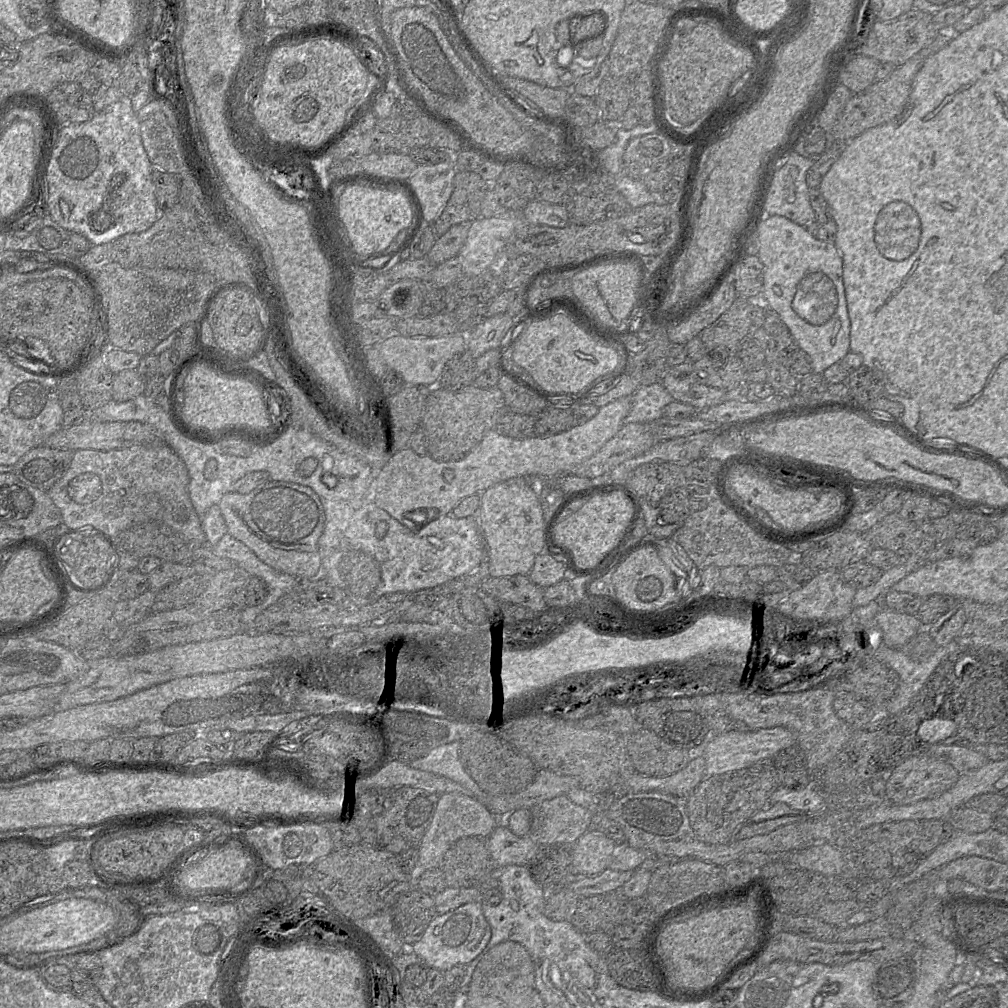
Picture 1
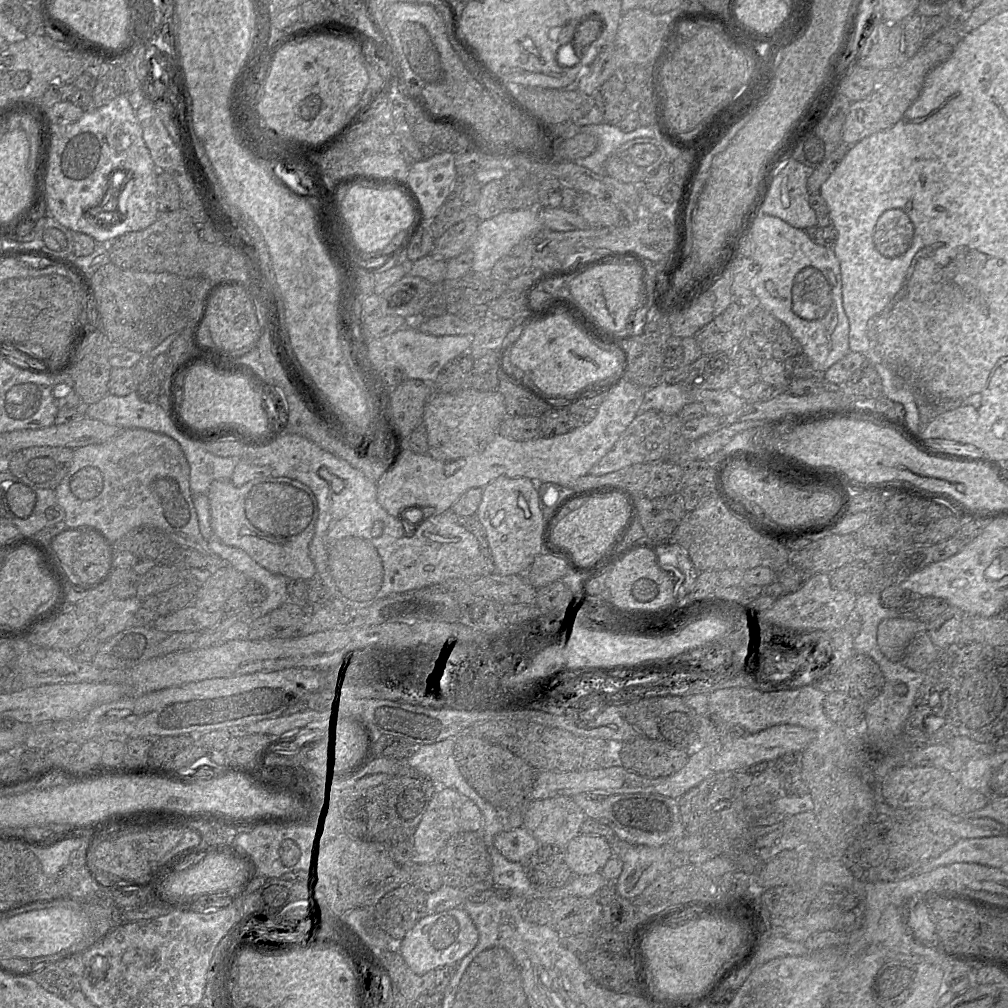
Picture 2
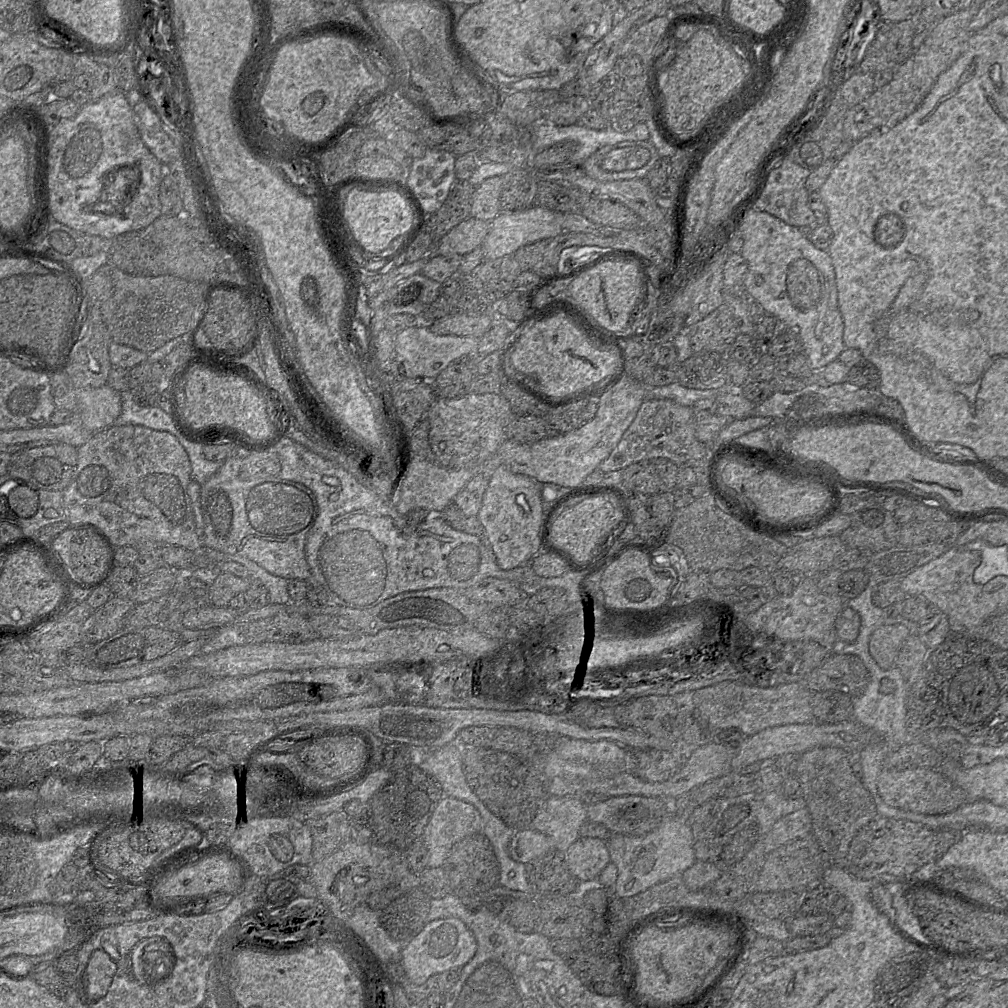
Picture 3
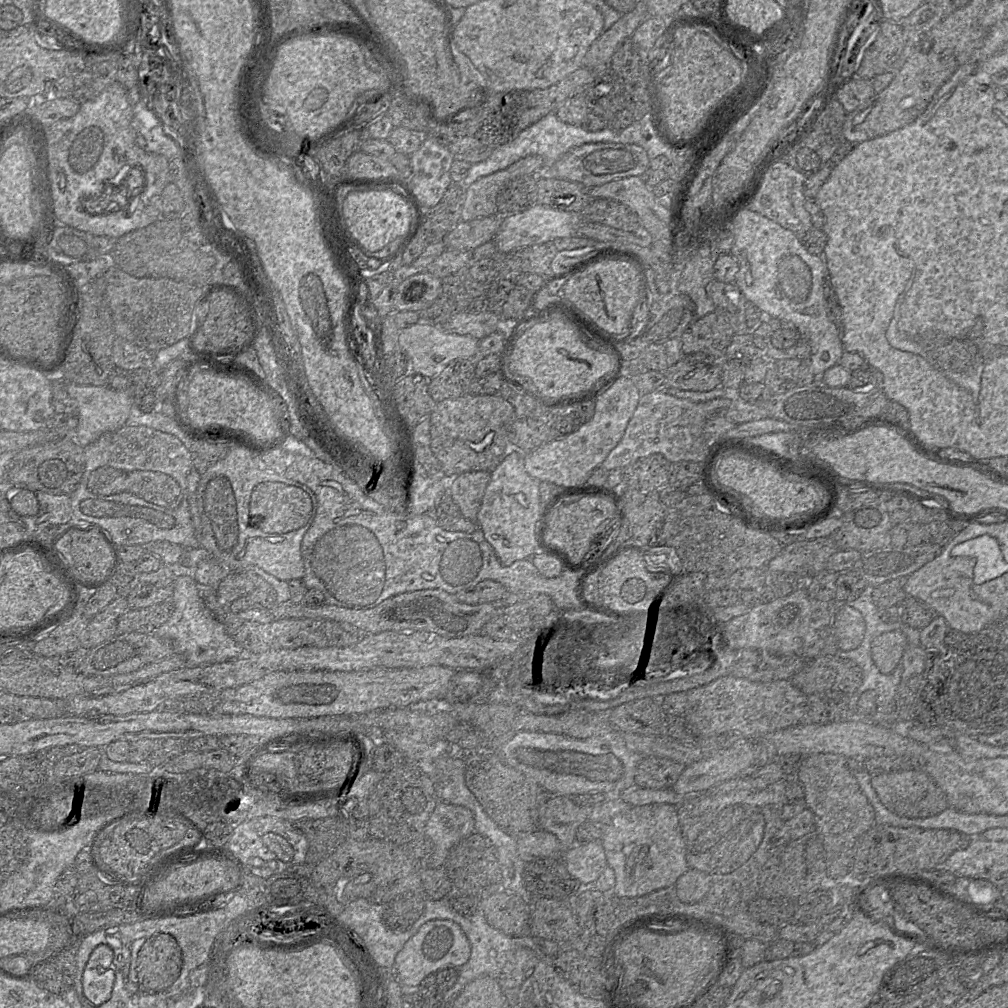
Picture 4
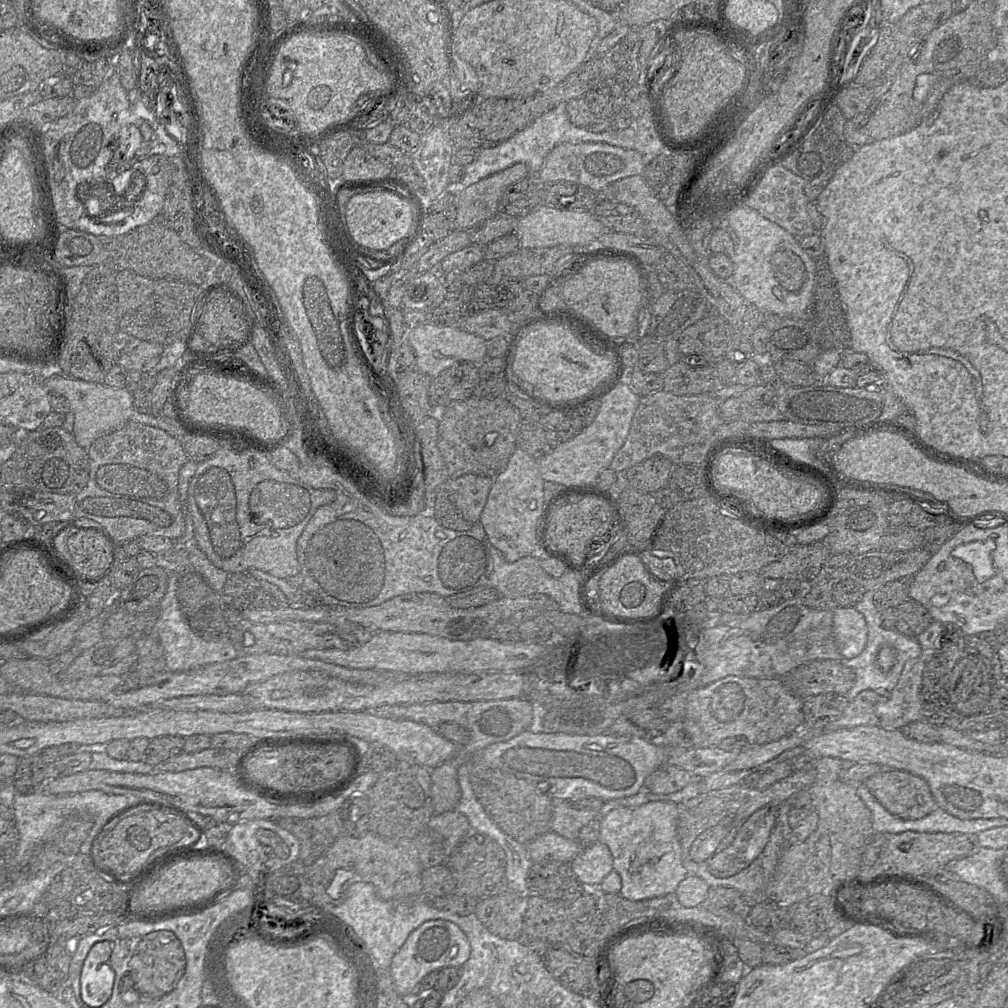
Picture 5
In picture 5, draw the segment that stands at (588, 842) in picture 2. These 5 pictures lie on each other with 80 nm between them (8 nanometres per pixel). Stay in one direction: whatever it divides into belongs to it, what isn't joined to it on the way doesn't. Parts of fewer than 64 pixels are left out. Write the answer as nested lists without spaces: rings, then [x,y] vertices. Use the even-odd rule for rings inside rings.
[[[597,841],[584,845],[583,850],[570,864],[582,884],[600,885],[613,870],[613,857],[608,846]]]

